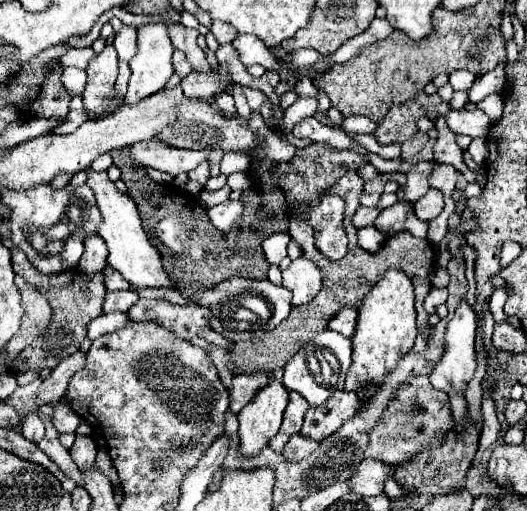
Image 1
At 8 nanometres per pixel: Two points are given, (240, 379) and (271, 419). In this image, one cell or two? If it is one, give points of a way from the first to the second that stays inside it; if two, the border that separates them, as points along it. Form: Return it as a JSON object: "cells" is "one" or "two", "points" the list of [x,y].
{"cells":"two","points":[[238,414],[249,402],[253,401],[255,394],[257,394],[259,390],[266,388],[268,385],[271,385],[271,382],[274,379]]}

